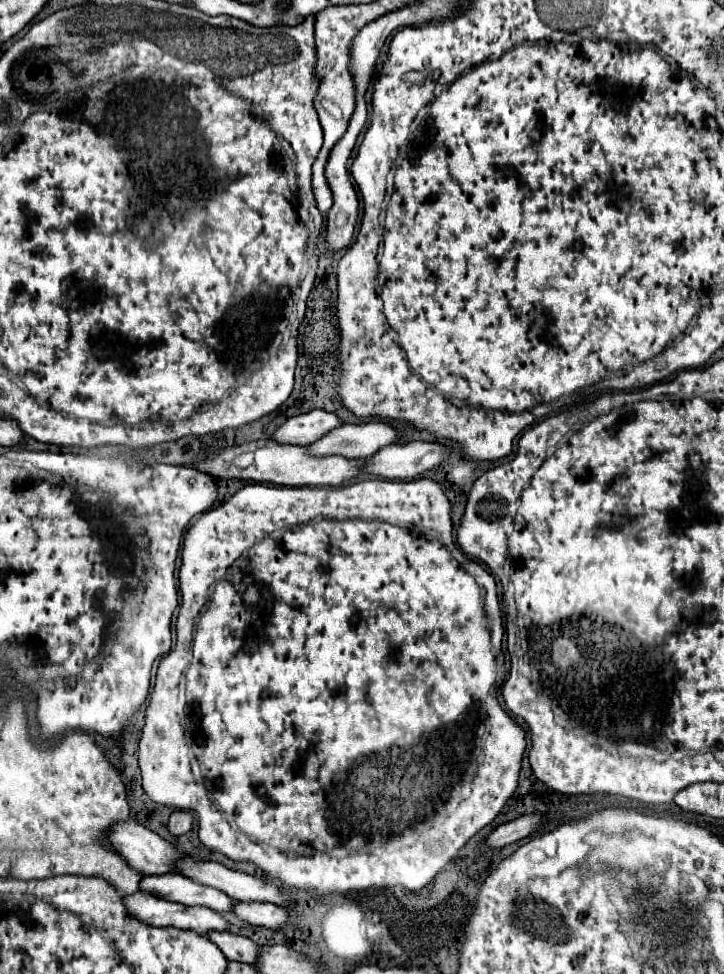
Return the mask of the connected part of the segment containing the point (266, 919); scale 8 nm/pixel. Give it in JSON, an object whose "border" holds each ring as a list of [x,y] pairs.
{"border":[[[235,900],[231,912],[249,924],[255,926],[267,926],[267,928],[281,928],[289,922],[287,912],[281,906],[275,906],[271,902],[241,902]]]}

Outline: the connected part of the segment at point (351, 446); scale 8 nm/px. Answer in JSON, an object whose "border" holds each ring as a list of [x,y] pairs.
{"border":[[[383,422],[341,424],[305,448],[315,458],[343,456],[355,460],[375,454],[383,444],[393,444],[397,438],[397,432]]]}

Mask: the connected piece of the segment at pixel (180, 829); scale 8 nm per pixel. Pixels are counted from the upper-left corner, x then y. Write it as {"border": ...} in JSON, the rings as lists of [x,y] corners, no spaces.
{"border":[[[175,810],[173,814],[171,814],[171,818],[169,818],[169,824],[167,824],[167,828],[169,828],[169,832],[173,834],[173,836],[183,836],[185,832],[189,832],[191,830],[191,814],[187,814],[187,812],[183,812],[183,810]]]}

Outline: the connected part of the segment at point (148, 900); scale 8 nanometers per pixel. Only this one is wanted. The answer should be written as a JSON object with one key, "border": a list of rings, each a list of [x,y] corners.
{"border":[[[137,892],[123,898],[125,912],[149,926],[165,928],[175,926],[183,930],[195,930],[197,934],[207,934],[209,930],[227,930],[225,918],[205,906],[183,906],[177,902],[167,902],[155,894]]]}

